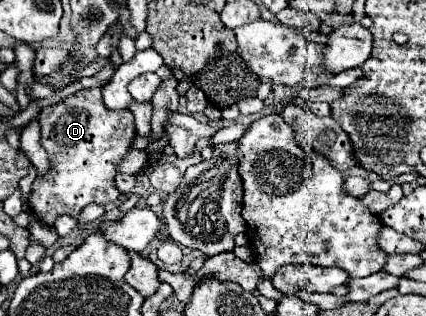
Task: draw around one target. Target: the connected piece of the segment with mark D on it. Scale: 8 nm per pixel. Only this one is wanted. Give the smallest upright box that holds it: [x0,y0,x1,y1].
[27,88,135,226]

